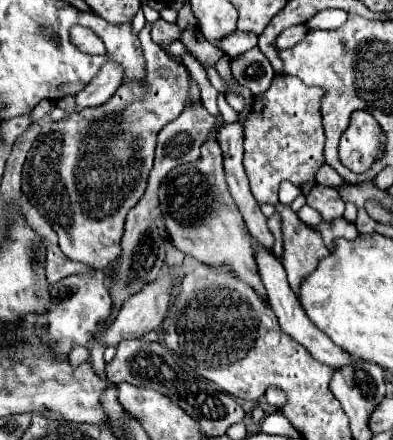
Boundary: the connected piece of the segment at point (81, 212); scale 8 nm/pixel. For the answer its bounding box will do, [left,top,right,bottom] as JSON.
[22,23,194,271]

